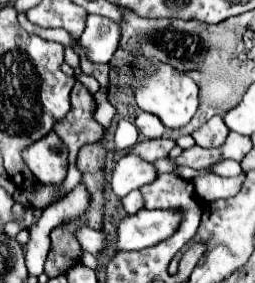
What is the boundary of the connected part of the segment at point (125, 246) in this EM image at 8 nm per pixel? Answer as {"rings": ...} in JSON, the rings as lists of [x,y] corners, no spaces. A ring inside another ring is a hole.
{"rings":[[[141,209],[135,215],[125,217],[117,229],[117,251],[135,251],[157,245],[169,239],[181,223],[177,209],[149,211]]]}

